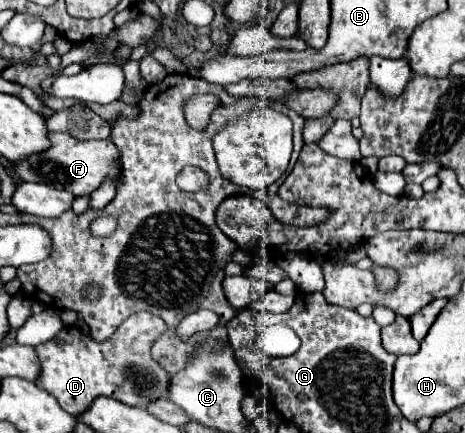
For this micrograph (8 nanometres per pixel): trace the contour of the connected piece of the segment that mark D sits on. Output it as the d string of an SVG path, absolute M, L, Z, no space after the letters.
M136 312L126 318L106 342L94 342L90 336L82 334L80 328L64 326L54 340L36 346L40 358L38 386L48 390L72 416L84 412L96 396L110 396L128 406L144 408L164 396L170 384L170 374L162 366L156 366L150 356L152 344L166 330L166 322L150 312Z

